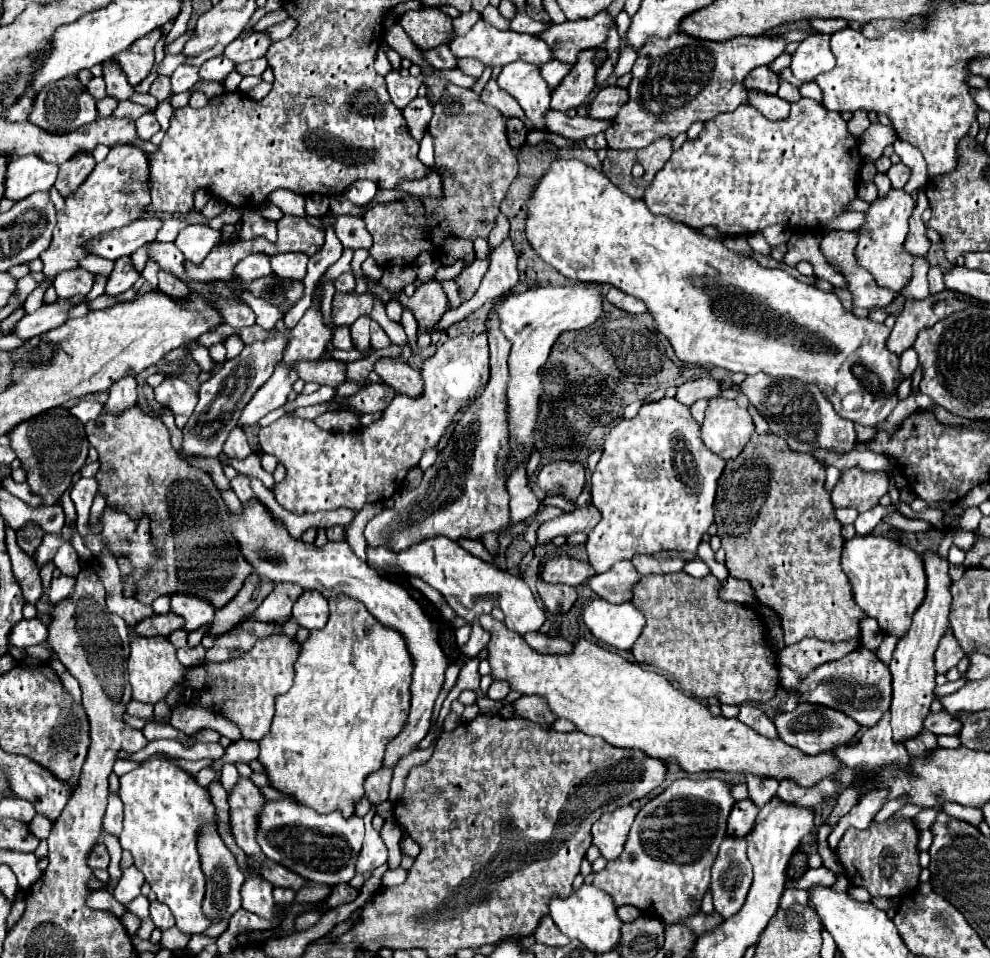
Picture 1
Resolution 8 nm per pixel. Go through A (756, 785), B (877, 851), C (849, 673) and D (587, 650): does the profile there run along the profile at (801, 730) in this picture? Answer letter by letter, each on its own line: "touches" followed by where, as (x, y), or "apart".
A: apart
B: apart
C: touches (836, 709)
D: touches (802, 750)

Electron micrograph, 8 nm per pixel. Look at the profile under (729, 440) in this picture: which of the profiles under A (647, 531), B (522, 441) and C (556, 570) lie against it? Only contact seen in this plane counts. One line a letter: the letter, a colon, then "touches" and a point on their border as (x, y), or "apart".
A: touches (707, 447)
B: apart
C: apart

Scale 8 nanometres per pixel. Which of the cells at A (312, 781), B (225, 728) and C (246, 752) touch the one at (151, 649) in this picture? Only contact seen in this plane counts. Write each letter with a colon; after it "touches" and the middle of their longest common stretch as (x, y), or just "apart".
A: touches (282, 693)
B: touches (217, 714)
C: touches (250, 740)

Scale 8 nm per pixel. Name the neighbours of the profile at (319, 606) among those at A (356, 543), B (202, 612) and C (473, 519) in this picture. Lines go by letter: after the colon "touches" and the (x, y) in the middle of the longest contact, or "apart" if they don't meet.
A: apart
B: apart
C: apart

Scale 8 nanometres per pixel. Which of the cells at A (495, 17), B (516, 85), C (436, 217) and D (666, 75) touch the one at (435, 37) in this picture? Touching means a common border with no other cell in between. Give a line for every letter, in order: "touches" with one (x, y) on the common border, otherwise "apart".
A: apart
B: apart
C: touches (407, 35)
D: apart

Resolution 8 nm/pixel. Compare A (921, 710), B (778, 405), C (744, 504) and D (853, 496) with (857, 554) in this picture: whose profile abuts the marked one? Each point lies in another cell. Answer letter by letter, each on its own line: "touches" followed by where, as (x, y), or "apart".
A: touches (923, 597)
B: apart
C: touches (850, 581)
D: apart

